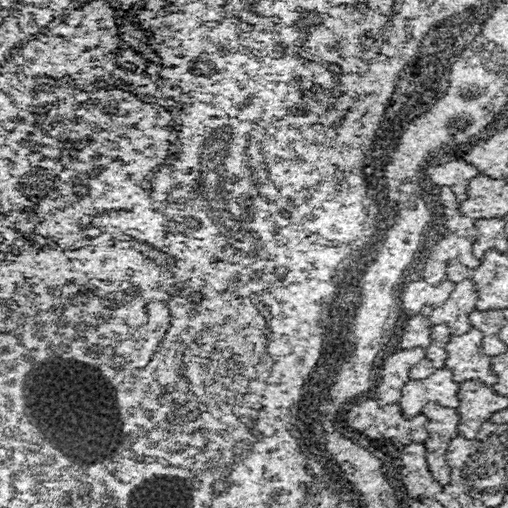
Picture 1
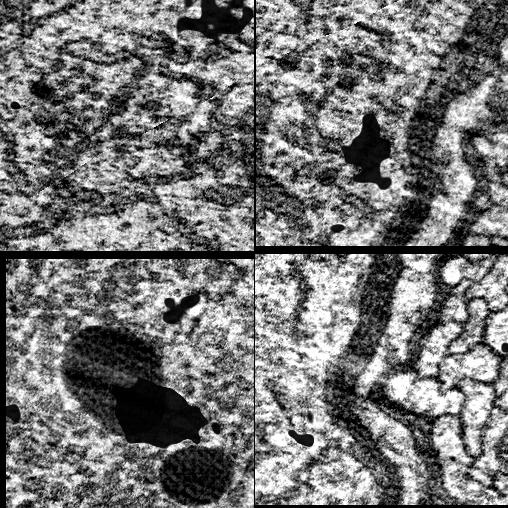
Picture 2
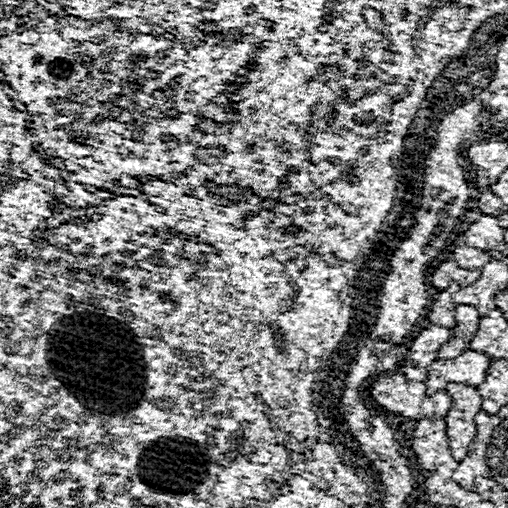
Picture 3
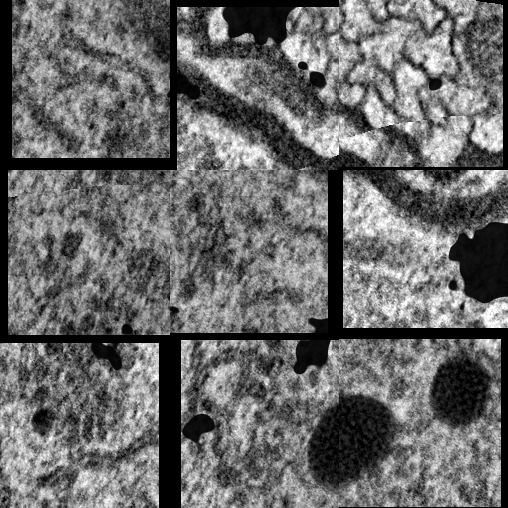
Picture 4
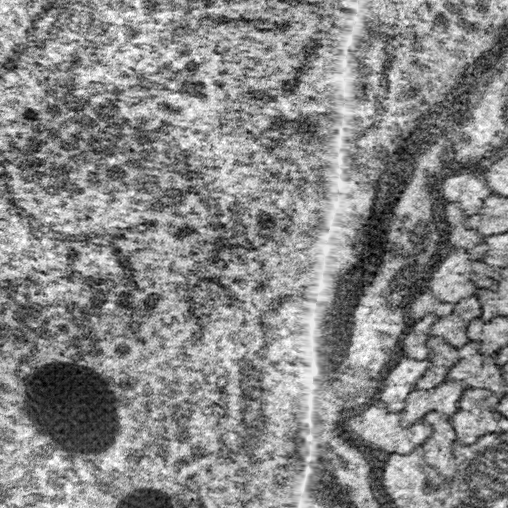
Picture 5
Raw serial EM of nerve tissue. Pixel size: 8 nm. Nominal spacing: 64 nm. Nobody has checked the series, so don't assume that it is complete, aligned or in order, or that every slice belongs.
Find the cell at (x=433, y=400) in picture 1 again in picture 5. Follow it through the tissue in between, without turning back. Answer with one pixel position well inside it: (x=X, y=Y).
(x=444, y=398)

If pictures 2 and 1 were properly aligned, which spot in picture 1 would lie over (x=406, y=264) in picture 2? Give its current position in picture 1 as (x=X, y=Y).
(x=370, y=288)

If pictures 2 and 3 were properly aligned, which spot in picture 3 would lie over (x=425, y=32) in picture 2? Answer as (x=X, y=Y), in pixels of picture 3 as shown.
(x=419, y=43)

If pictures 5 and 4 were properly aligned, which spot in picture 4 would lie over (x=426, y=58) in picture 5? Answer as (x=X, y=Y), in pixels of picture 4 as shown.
(x=90, y=9)

